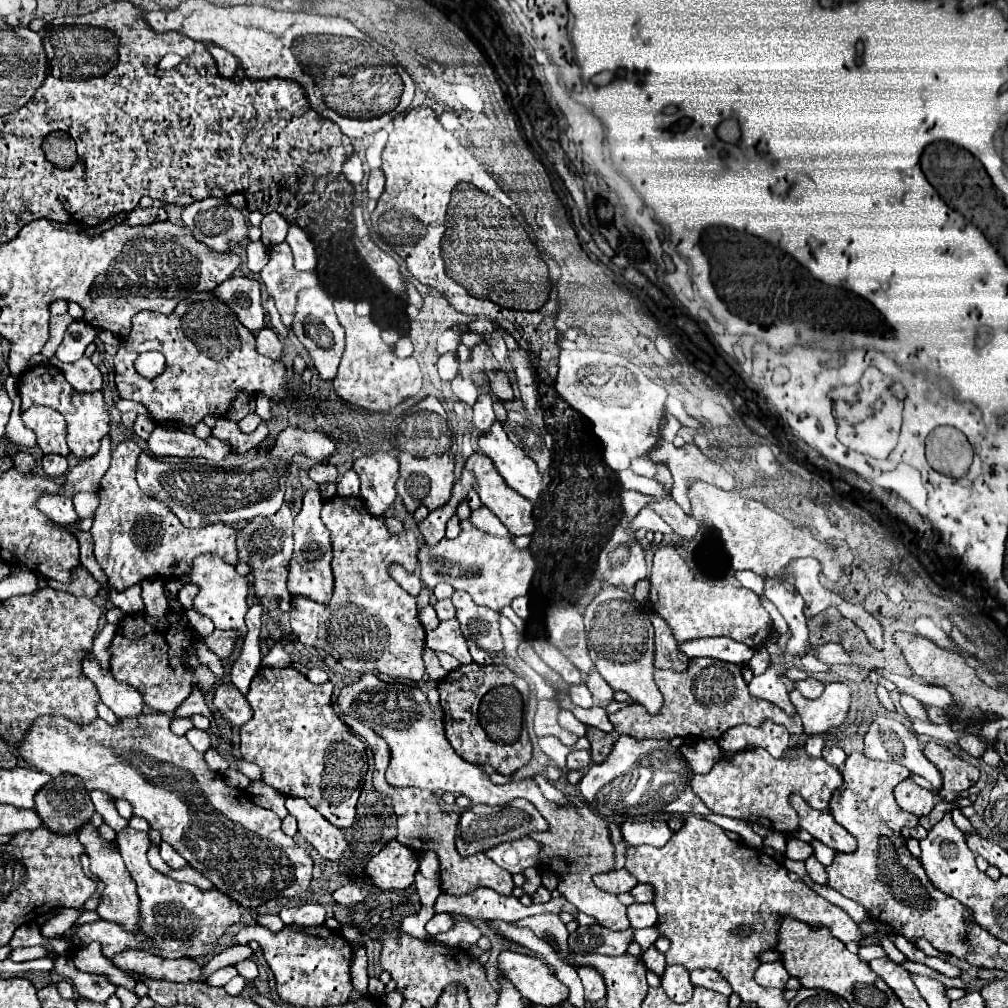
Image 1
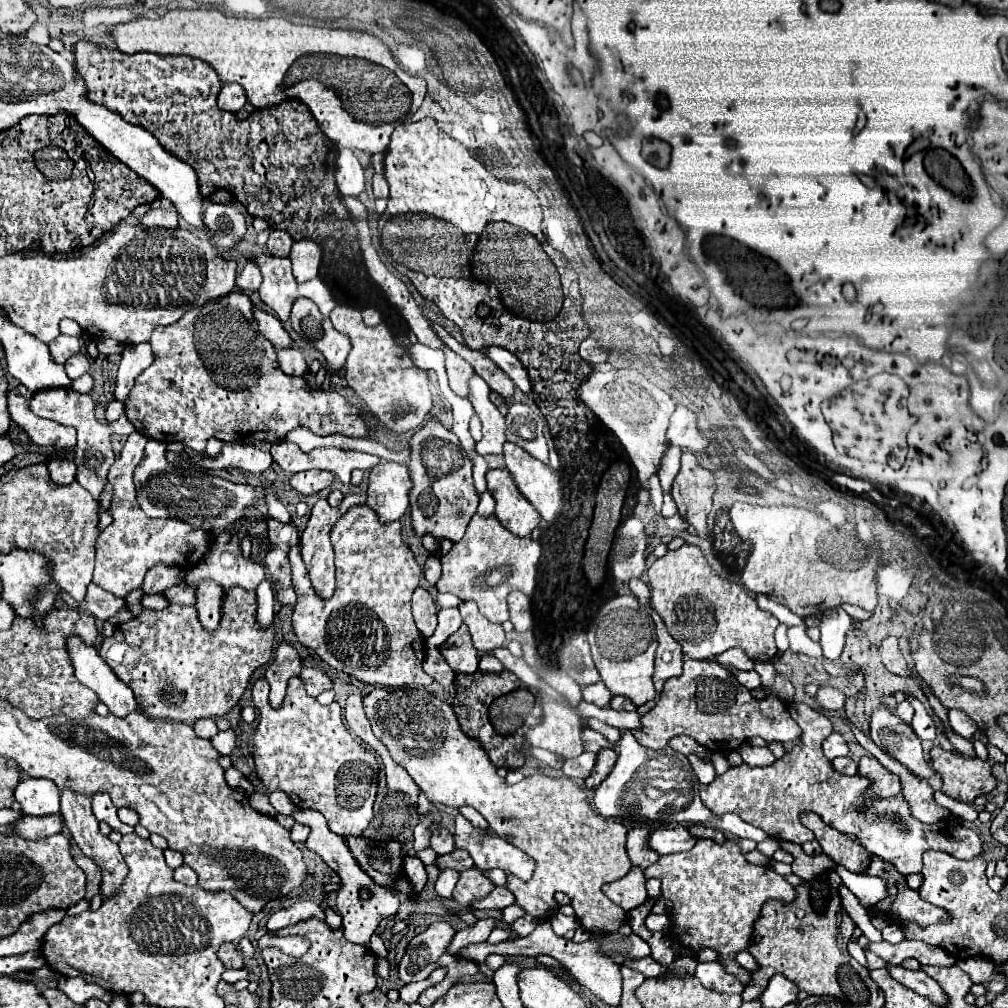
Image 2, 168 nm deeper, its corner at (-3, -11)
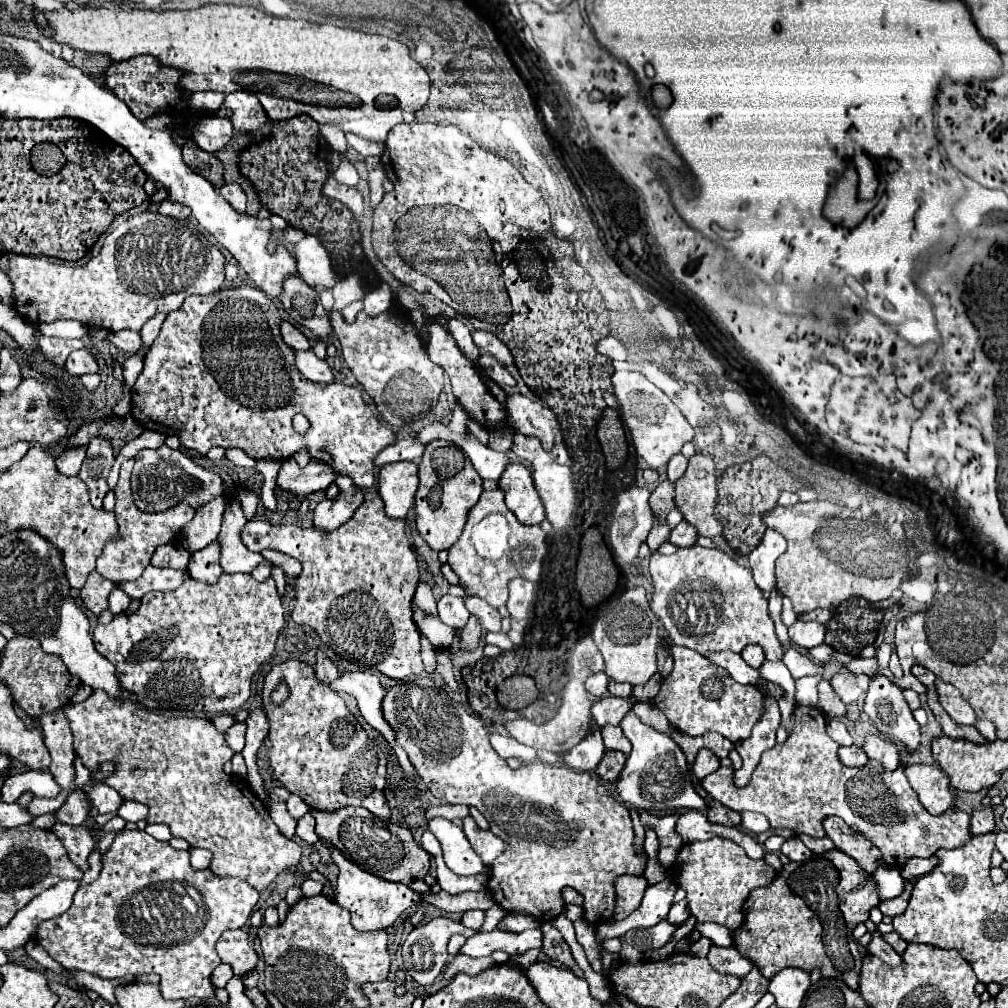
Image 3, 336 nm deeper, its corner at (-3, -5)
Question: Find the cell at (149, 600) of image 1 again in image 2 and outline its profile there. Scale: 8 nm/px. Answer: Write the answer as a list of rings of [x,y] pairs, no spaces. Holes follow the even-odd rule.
[[[158,565],[156,569],[146,573],[146,579],[142,583],[142,591],[144,595],[152,595],[152,593],[164,593],[166,589],[178,585],[184,579],[184,573],[178,567],[166,567],[166,565]]]

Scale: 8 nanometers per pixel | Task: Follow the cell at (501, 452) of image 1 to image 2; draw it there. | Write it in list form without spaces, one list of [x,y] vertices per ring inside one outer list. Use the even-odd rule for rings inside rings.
[[[508,441],[504,443],[504,461],[520,493],[534,505],[544,521],[554,521],[562,509],[560,477],[548,465]]]

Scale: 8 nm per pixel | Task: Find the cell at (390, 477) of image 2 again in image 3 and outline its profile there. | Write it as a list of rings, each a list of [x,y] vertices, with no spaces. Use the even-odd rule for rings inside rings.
[[[400,461],[384,465],[378,475],[378,493],[386,503],[388,517],[406,517],[414,503],[418,489],[418,465],[412,461]]]

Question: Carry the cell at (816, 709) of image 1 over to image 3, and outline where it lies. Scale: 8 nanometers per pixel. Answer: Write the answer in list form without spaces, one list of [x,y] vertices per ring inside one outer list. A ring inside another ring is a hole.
[[[796,705],[794,723],[788,733],[788,739],[782,745],[776,745],[774,749],[762,753],[762,759],[752,775],[752,781],[746,787],[738,789],[734,785],[732,767],[720,767],[712,775],[704,777],[700,783],[710,793],[710,797],[716,799],[718,803],[722,803],[724,807],[734,809],[734,811],[746,811],[746,809],[758,811],[768,817],[768,821],[774,829],[788,827],[788,829],[794,829],[798,835],[806,833],[810,837],[826,837],[822,821],[830,815],[842,817],[848,827],[862,833],[868,841],[872,841],[882,851],[884,861],[890,867],[900,867],[900,865],[904,865],[904,861],[908,861],[912,857],[926,859],[926,857],[932,857],[938,849],[956,849],[956,847],[962,847],[966,841],[970,841],[972,835],[970,835],[970,815],[968,813],[960,811],[958,807],[952,807],[950,811],[934,817],[924,809],[916,791],[910,787],[910,783],[904,775],[904,767],[908,765],[906,757],[910,755],[910,751],[906,751],[906,749],[902,751],[904,761],[898,765],[896,771],[886,771],[882,767],[882,763],[878,763],[878,761],[868,761],[864,767],[852,769],[852,767],[846,767],[840,763],[836,751],[838,751],[838,743],[828,737],[824,715],[814,707]]]

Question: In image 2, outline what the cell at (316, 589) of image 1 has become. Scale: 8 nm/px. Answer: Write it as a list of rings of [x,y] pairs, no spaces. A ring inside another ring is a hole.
[[[346,495],[340,507],[330,507],[326,499],[320,499],[314,507],[312,507],[312,515],[308,519],[308,525],[300,537],[300,547],[302,547],[302,561],[308,569],[310,575],[310,583],[312,589],[316,591],[316,595],[320,599],[330,599],[334,595],[334,551],[330,545],[330,529],[336,523],[336,519],[340,519],[340,515],[344,515],[350,507],[354,505],[364,505],[366,495]]]

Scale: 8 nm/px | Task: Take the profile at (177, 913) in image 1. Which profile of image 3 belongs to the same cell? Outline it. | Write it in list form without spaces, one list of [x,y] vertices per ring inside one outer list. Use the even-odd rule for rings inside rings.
[[[124,829],[102,855],[98,879],[76,891],[74,903],[66,913],[42,921],[36,929],[36,941],[64,969],[88,971],[102,979],[158,973],[162,995],[168,999],[214,997],[210,977],[220,965],[220,957],[214,949],[216,941],[222,931],[244,927],[256,903],[258,891],[248,883],[218,877],[210,869],[194,871],[188,851],[176,851],[168,841],[158,841],[146,831]]]

